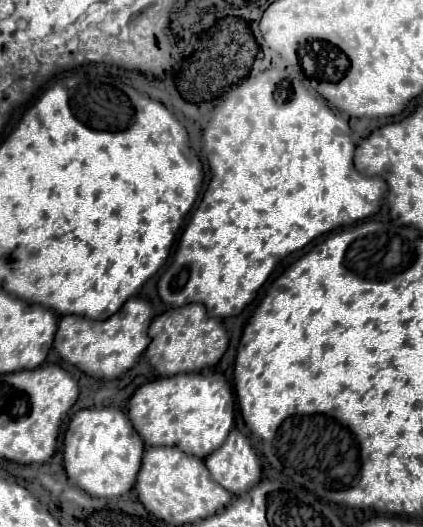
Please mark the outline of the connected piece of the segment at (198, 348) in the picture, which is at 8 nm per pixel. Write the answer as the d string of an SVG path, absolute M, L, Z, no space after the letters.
M188 304L184 308L172 308L158 316L148 330L152 338L144 356L160 376L200 372L206 366L214 366L228 348L228 332L218 318L210 318L202 304Z

